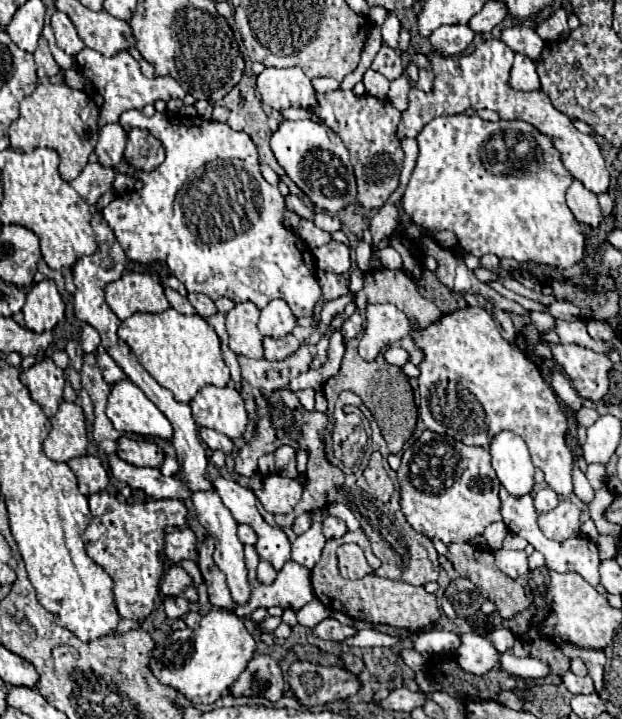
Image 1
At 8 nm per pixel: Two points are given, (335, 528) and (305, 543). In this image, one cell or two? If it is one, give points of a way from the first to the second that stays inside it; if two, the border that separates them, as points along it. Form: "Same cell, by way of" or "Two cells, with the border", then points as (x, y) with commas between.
Two cells, with the border (327, 539), (324, 536), (323, 521), (324, 518), (326, 518), (326, 516), (329, 515)

